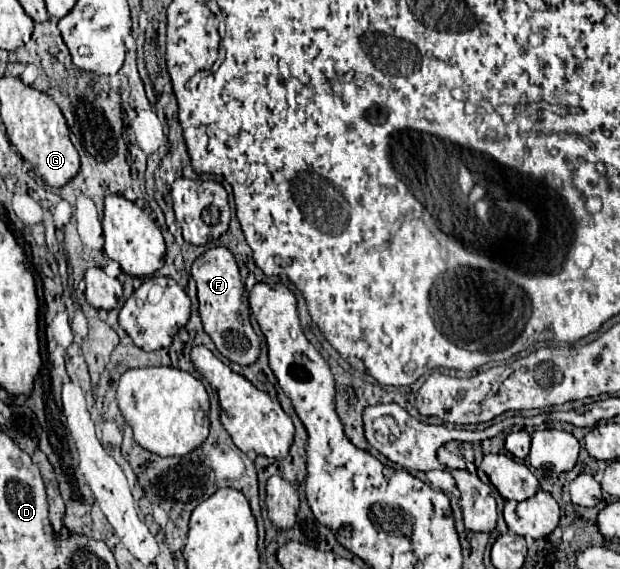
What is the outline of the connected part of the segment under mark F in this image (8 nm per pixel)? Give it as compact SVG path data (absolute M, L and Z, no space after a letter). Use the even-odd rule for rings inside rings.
M224 245L210 247L192 263L190 273L198 287L200 317L204 323L204 331L212 337L216 349L232 363L238 363L242 367L252 365L260 355L260 341L248 319L248 307L244 301L246 291L234 255Z

